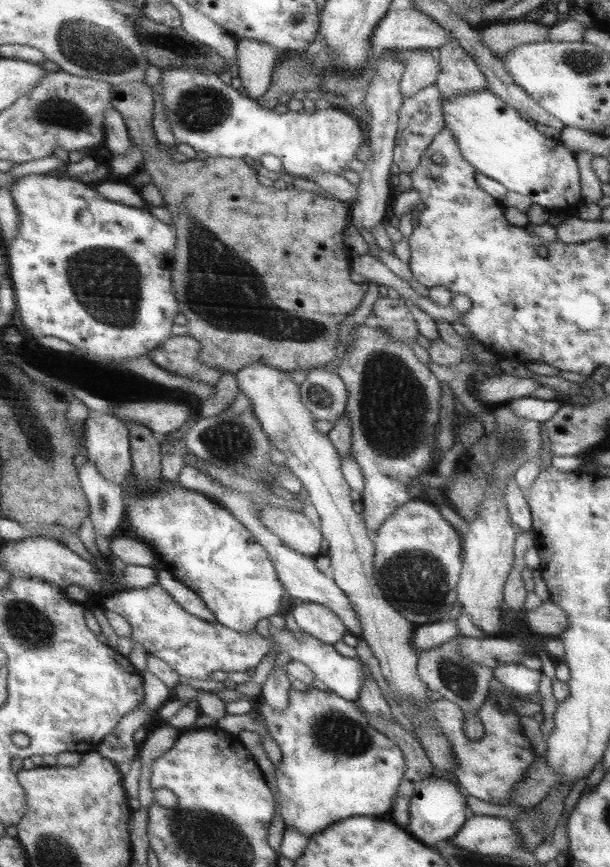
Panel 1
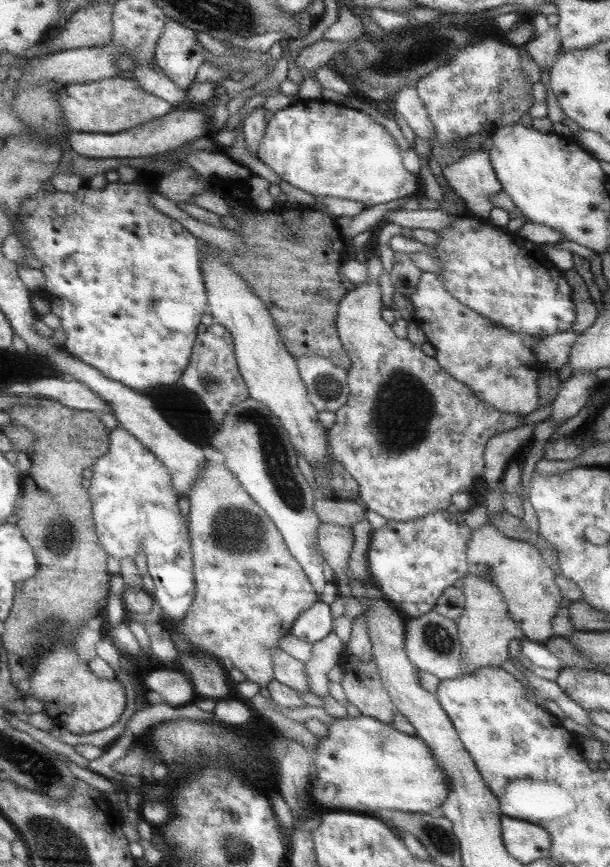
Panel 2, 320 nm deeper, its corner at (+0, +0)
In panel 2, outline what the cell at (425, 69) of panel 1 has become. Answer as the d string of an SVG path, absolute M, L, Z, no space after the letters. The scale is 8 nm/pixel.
M401 88L395 96L395 110L414 132L414 136L429 141L435 136L435 127L431 126L424 104L417 96L413 88Z

